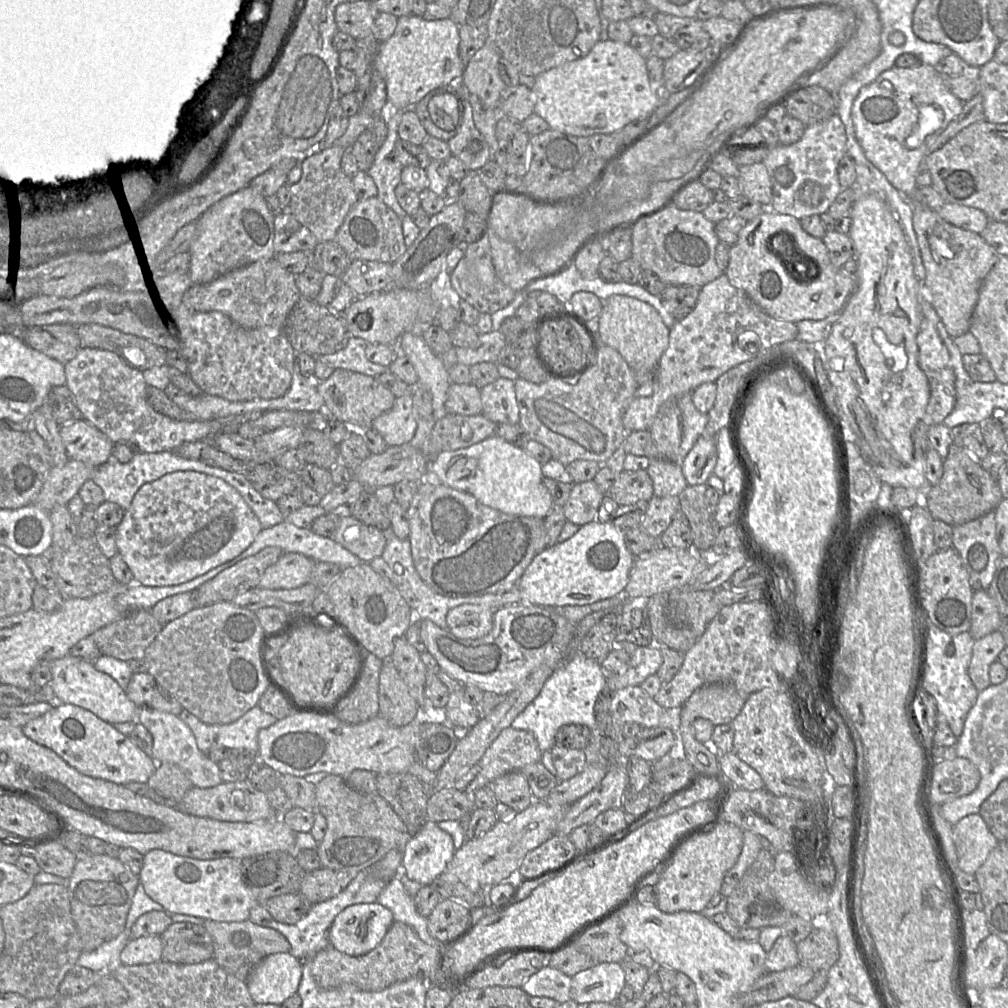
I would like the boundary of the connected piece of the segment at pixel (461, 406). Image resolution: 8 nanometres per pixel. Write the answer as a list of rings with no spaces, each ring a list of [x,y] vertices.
[[[451,383],[445,407],[448,414],[467,416],[482,414],[481,389],[472,383]]]

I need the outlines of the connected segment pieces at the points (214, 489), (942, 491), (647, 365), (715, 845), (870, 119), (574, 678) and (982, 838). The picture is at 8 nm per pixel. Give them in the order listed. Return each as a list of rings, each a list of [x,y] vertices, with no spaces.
[[[177,471],[144,484],[116,527],[118,553],[131,570],[134,583],[172,586],[188,582],[246,550],[262,526],[239,492],[224,480],[196,471]]]
[[[952,443],[943,460],[943,475],[939,483],[922,494],[921,503],[934,520],[957,526],[995,510],[1002,499],[997,478],[992,477],[968,451]]]
[[[612,295],[603,301],[598,317],[599,340],[620,353],[633,372],[654,372],[668,347],[670,329],[651,305],[625,295]]]
[[[723,820],[688,837],[678,846],[666,869],[658,874],[657,907],[664,913],[700,913],[707,907],[711,898],[719,893],[726,872],[737,862],[742,847],[743,830]]]
[[[919,64],[911,68],[893,66],[875,81],[862,87],[852,106],[856,137],[866,158],[879,169],[887,180],[908,200],[918,188],[916,175],[924,166],[932,139],[942,133],[963,110],[963,102],[947,87],[946,78],[935,67]]]
[[[577,650],[569,659],[563,661],[554,671],[553,673],[548,677],[546,682],[544,683],[540,693],[537,695],[537,697],[514,719],[514,721],[511,724],[511,727],[519,730],[526,730],[534,735],[534,737],[537,740],[537,743],[539,745],[539,748],[541,751],[546,751],[546,750],[551,750],[552,747],[554,746],[554,737],[558,729],[566,724],[580,724],[580,725],[585,725],[587,726],[590,731],[591,731],[591,740],[589,745],[583,750],[586,755],[587,759],[587,764],[592,764],[592,765],[607,765],[607,770],[608,770],[608,763],[607,760],[605,760],[602,755],[601,755],[601,735],[600,735],[600,727],[596,721],[595,717],[595,703],[596,700],[599,696],[599,694],[602,692],[602,690],[606,686],[606,674],[605,671],[603,670],[600,661],[590,659],[585,656],[585,654],[581,650]]]
[[[979,813],[967,815],[954,824],[952,838],[958,867],[968,874],[975,874],[999,842]]]

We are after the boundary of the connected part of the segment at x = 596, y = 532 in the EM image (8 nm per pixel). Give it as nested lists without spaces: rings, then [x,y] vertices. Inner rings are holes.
[[[593,521],[581,526],[568,540],[545,548],[533,558],[517,582],[521,603],[580,606],[624,593],[635,560],[625,545],[624,531],[612,523]]]

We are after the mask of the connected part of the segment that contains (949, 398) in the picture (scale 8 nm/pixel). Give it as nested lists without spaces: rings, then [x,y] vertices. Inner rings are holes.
[[[924,318],[916,342],[918,364],[930,386],[926,414],[931,418],[931,425],[941,424],[956,402],[955,375],[950,364],[949,351],[934,324]]]

